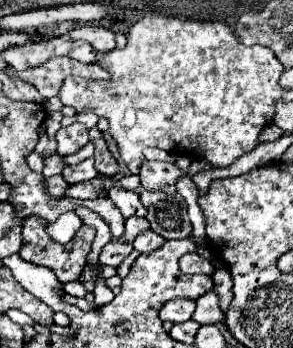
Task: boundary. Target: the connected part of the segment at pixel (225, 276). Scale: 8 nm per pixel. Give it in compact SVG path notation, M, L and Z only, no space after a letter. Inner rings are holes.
M220 267L214 271L212 279L214 279L214 291L220 297L220 309L222 309L222 313L226 313L226 309L232 301L232 277L230 277L228 269Z

